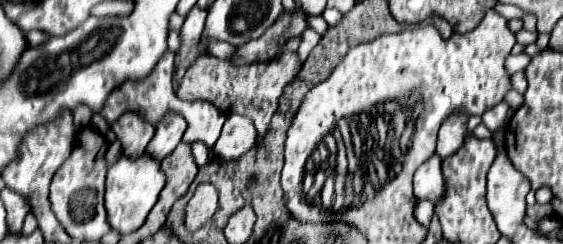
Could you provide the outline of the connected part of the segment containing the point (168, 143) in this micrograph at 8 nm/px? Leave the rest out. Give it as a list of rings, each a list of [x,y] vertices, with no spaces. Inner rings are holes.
[[[166,114],[156,124],[156,134],[148,144],[148,154],[152,154],[156,160],[166,158],[182,140],[182,134],[186,130],[186,122],[180,114]]]

